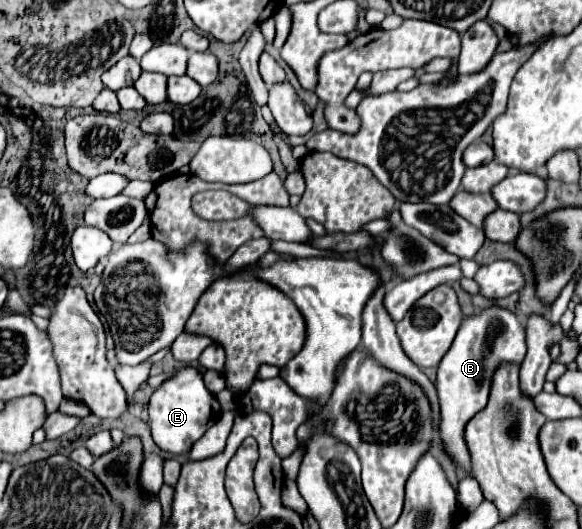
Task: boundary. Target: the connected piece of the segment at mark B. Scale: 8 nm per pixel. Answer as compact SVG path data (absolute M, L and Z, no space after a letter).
M490 307L472 319L464 319L462 327L438 365L438 399L440 399L440 441L444 451L450 451L450 459L456 467L462 467L468 475L472 475L472 461L468 455L468 447L464 443L464 427L472 415L482 411L488 401L490 381L500 363L522 363L526 355L524 343L524 325L506 309Z

